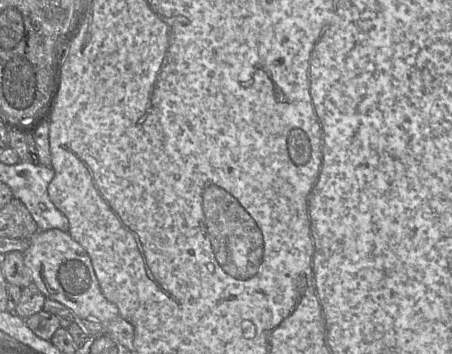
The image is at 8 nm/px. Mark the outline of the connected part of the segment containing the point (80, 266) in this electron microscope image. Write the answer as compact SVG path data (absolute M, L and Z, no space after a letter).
M53 228L53 229L49 229L49 230L39 230L38 232L33 234L31 236L31 238L19 238L19 239L30 239L30 245L29 245L28 249L25 252L23 252L24 264L30 270L33 283L36 285L36 287L39 289L39 291L46 298L58 301L61 304L68 307L74 313L76 319L96 320L102 324L108 324L108 322L110 322L111 320L113 320L119 316L119 310L118 310L117 306L115 304L113 304L112 302L110 302L109 300L107 300L100 289L100 285L99 285L98 279L96 277L96 274L94 272L92 262L91 262L91 259L90 259L88 253L78 242L76 242L70 236L70 234L68 232Z

